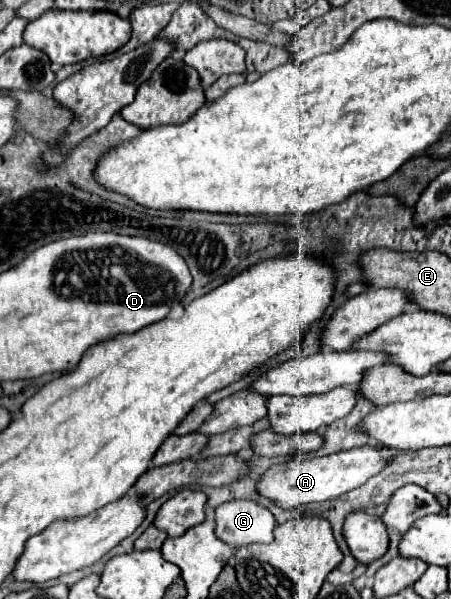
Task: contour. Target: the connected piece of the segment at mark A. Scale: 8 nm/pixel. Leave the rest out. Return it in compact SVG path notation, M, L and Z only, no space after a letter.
M363 445L363 447L353 447L347 451L339 451L333 455L325 457L315 457L315 459L291 459L279 465L273 465L257 483L257 491L269 499L273 499L279 507L291 509L307 503L321 503L333 497L339 497L355 487L361 487L365 481L381 473L393 457L389 455L389 449L381 445Z

